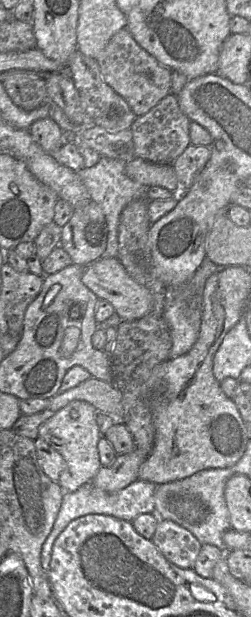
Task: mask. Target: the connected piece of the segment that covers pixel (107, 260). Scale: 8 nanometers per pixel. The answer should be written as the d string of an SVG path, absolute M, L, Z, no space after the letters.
M103 256L85 266L81 280L99 299L111 303L115 313L123 321L140 319L148 314L153 307L153 293L134 281L116 257Z

